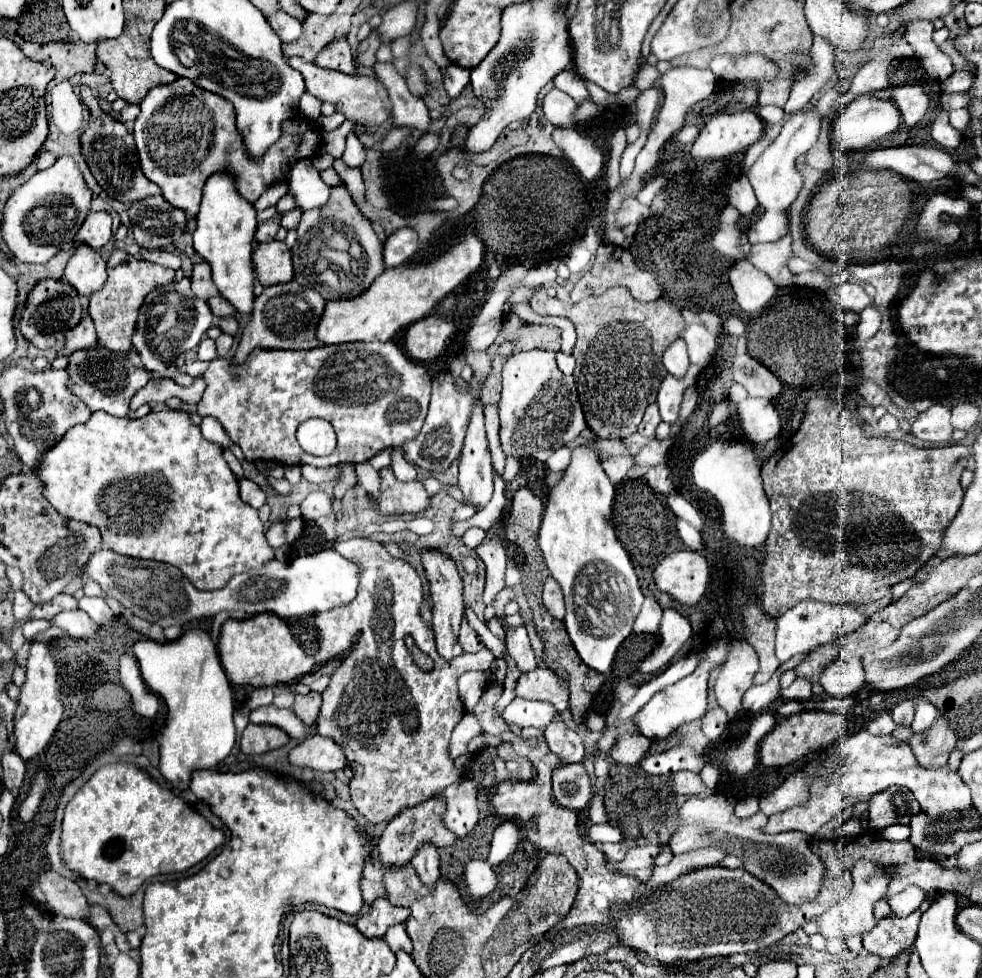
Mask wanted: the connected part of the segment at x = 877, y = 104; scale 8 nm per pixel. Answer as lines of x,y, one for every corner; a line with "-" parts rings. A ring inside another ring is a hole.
874,94
860,96
852,100
844,110
837,112
832,120
832,132
830,134
831,146
840,152
856,152
866,150
874,142
894,134
900,128
900,112
894,102
882,100

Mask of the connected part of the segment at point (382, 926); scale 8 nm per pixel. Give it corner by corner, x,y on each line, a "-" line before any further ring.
378,898
368,914
364,914
358,922
356,928
366,936
366,938
384,938
386,930
394,924
402,924
406,922
406,918
410,916
408,908
396,908
388,902
388,898

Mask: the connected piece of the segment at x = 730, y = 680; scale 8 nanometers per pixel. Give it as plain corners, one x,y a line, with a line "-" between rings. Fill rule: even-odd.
736,640
728,646
728,656
716,678
714,692
718,706
726,710
730,722
744,714
742,696
752,686
752,678
758,668
758,654
748,642

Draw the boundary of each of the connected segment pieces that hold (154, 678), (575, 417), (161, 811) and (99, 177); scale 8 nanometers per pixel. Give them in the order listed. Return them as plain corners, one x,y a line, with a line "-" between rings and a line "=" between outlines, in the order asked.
192,628
184,632
180,638
172,642
152,642
142,638
134,644
134,656
140,664
140,672
144,682
152,688
152,692
160,694
168,706
168,718
158,738
160,744
160,774
172,782
172,786
180,790
188,790
192,772
194,770
210,770
216,768
234,748
236,743
236,728
233,721
236,710
232,689
228,678
218,658
216,644
212,642
210,634
202,628
=
528,350
518,352
508,358
502,368
502,400
498,404
500,410
500,440
502,448
508,456
530,458
534,456
540,462
546,462
554,450
572,442
586,428
586,420
582,414
582,406
578,402
578,392
572,376
564,376
556,366
556,352
548,350
=
106,764
102,766
78,792
76,796
68,802
66,812
64,812
64,822
62,822
62,858
66,862
66,866
74,872
80,874
80,878
84,880
94,880
98,884
108,884
112,890
116,890
120,896
132,896
148,878
156,876
156,874
172,874
172,872
184,872
188,868
192,868
194,864
202,862
212,850
216,850
218,846
224,844
224,834
216,828
212,828
190,804
186,804
178,794
174,794
172,790
164,792
164,788
154,782
144,770
140,770
134,764
=
80,86
80,96
90,110
90,122
80,136
80,148
82,148
82,156
84,156
92,176
100,184
100,188
110,198
116,198
116,200
126,202
126,204
132,204
136,200
160,194
160,190
156,190
156,186
152,186
152,182
148,182
148,178
144,178
144,174
140,174
138,150
136,150
134,138
128,132
128,128
100,108
98,98
94,96
94,92
88,86

